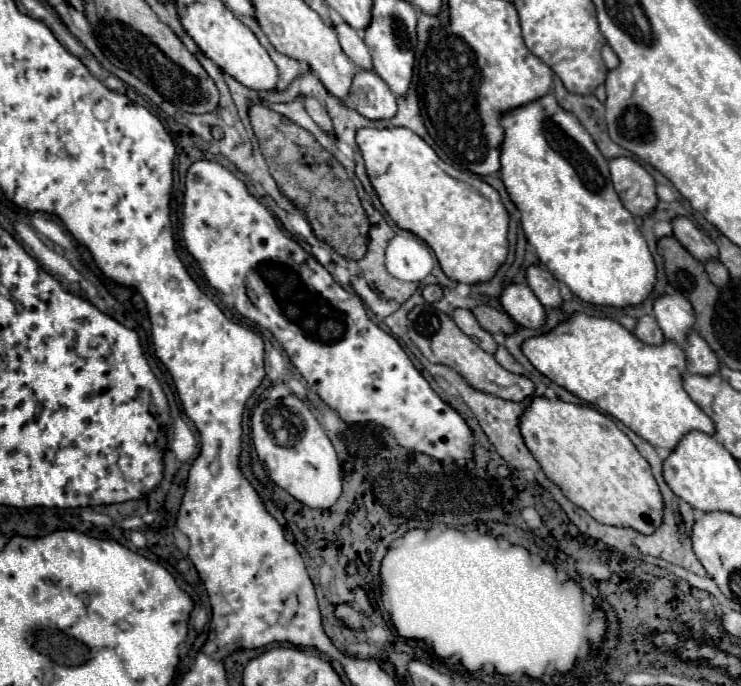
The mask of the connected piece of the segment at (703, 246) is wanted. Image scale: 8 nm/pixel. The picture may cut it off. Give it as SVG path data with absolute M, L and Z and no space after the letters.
M678 216L678 218L672 220L672 226L674 226L674 238L676 238L696 260L704 262L704 260L718 258L716 244L714 244L702 230L698 230L688 218Z

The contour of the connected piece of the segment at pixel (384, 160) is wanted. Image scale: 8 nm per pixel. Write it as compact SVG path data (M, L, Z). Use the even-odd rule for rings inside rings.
M362 128L358 130L356 142L360 146L360 152L366 162L366 172L382 206L402 230L416 234L434 250L444 274L450 280L468 286L492 280L508 256L510 216L500 200L500 194L480 178L474 176L470 176L468 180L452 178L444 168L446 164L436 156L436 152L408 128L384 128L384 130Z

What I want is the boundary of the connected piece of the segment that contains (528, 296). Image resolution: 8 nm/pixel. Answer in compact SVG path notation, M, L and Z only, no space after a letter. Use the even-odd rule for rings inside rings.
M512 284L500 296L502 308L518 326L538 330L546 324L546 310L526 284Z

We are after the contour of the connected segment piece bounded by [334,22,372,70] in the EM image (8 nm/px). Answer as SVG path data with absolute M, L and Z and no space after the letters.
M338 22L334 26L340 46L344 50L344 54L362 70L372 70L372 56L368 52L368 46L362 40L362 34L358 30L354 30L352 26L348 26L346 22Z

